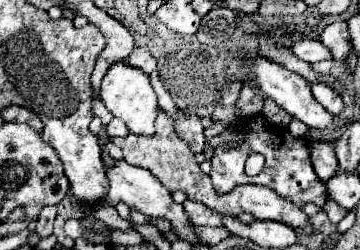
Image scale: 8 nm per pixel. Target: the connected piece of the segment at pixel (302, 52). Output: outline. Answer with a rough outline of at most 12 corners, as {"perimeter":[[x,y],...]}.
{"perimeter":[[293,41],[291,51],[317,63],[331,57],[321,41]]}

